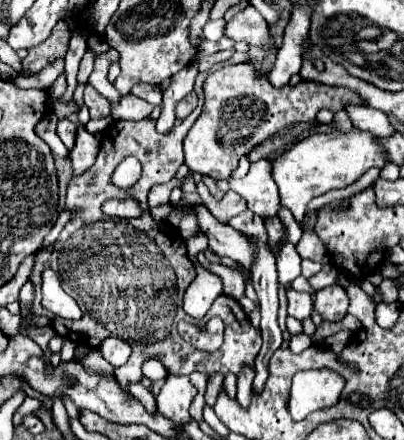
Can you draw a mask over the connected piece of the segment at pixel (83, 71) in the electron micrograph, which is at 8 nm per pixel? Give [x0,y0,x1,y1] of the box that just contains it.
[79,47,95,83]

